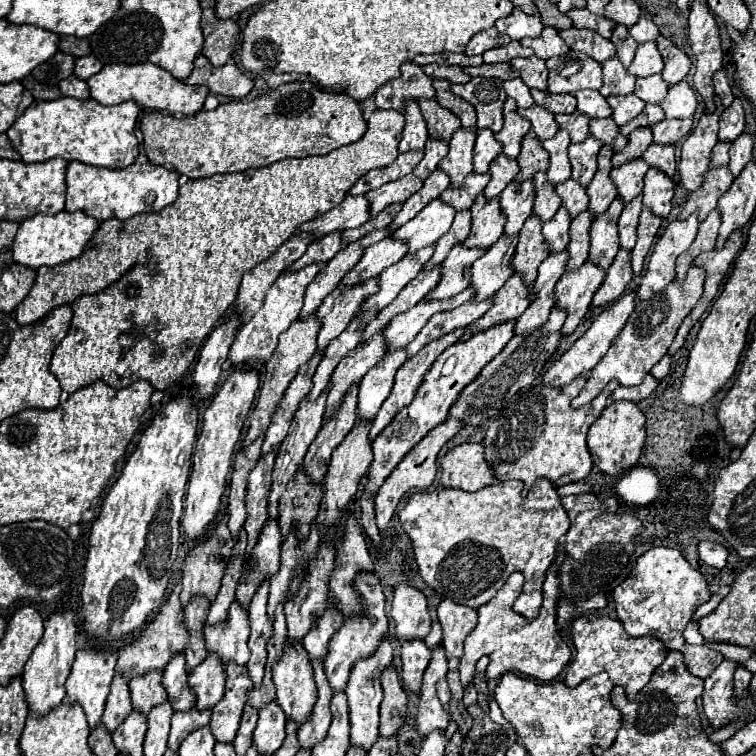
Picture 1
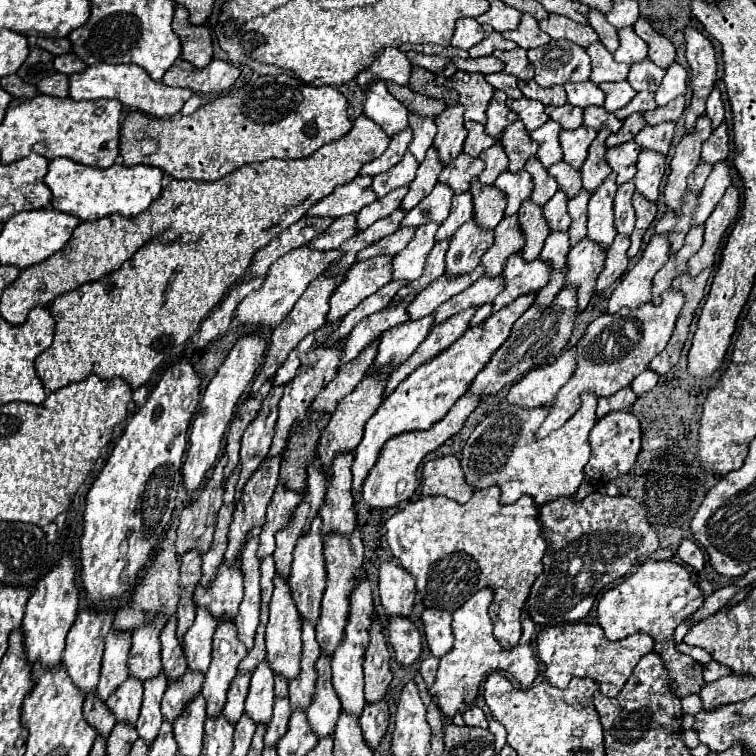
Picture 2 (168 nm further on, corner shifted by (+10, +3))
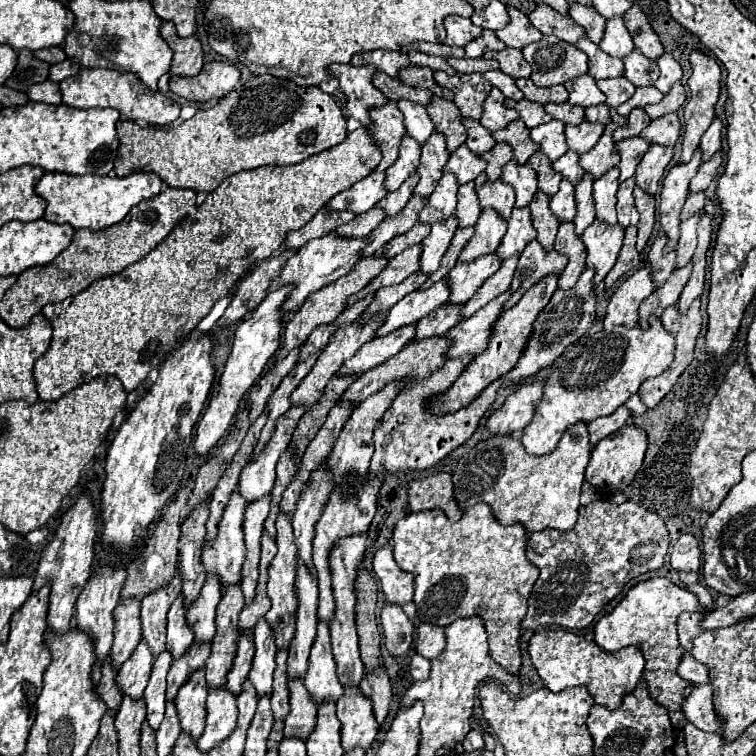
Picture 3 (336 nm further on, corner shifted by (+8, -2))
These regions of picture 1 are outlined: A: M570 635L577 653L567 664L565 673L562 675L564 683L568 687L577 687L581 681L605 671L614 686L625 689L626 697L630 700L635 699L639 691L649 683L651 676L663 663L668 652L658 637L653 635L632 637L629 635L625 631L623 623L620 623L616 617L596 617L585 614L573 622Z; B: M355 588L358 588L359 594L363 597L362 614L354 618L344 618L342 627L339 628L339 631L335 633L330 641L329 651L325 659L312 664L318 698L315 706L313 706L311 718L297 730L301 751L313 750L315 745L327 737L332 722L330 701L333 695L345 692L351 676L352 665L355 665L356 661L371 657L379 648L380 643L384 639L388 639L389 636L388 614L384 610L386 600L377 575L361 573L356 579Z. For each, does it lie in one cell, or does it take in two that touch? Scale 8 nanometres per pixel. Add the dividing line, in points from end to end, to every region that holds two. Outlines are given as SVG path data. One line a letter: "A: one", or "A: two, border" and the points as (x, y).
A: one
B: two, border (323, 660), (323, 672), (330, 689), (334, 693)

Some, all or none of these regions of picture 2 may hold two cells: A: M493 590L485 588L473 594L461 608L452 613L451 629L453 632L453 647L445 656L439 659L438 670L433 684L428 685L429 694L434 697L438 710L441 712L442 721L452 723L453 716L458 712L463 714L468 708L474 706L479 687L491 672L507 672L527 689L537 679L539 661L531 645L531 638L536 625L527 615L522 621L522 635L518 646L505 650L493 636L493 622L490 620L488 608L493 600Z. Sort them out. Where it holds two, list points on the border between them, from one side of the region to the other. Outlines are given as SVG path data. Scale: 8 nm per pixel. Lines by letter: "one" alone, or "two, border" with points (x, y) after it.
A: one

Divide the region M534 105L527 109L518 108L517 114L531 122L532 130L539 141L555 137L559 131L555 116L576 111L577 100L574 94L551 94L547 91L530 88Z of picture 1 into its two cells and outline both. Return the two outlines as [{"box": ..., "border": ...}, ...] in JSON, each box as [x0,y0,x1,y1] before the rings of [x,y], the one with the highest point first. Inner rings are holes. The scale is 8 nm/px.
[{"box":[530,88,577,114],"border":[[[530,88],[534,104],[543,107],[551,114],[570,114],[576,111],[577,100],[574,94],[551,94],[547,91]]]},{"box":[516,104,559,141],"border":[[[534,104],[527,109],[518,108],[516,113],[531,122],[532,130],[539,141],[551,139],[559,131],[554,114],[543,107]]]}]

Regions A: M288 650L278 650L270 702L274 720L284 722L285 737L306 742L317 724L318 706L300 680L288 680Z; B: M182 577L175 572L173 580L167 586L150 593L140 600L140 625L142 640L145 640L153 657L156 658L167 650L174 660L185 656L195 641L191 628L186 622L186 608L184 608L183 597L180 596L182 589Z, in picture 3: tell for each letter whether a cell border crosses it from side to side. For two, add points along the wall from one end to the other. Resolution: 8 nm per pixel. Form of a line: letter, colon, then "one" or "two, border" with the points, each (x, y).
A: two, border (288, 680), (289, 711), (284, 721)
B: two, border (180, 596), (170, 605), (166, 615), (166, 649)

